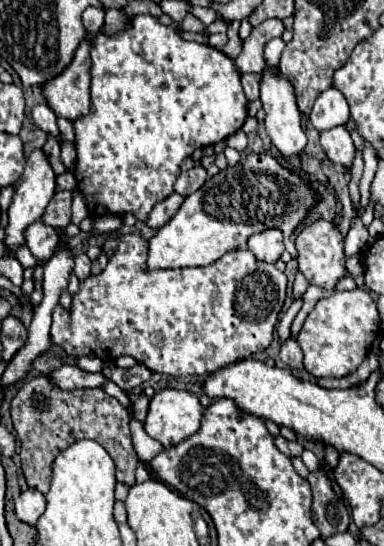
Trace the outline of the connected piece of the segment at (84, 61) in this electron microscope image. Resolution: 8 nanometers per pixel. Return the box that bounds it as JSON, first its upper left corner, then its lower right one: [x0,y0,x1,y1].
[41,39,93,121]

